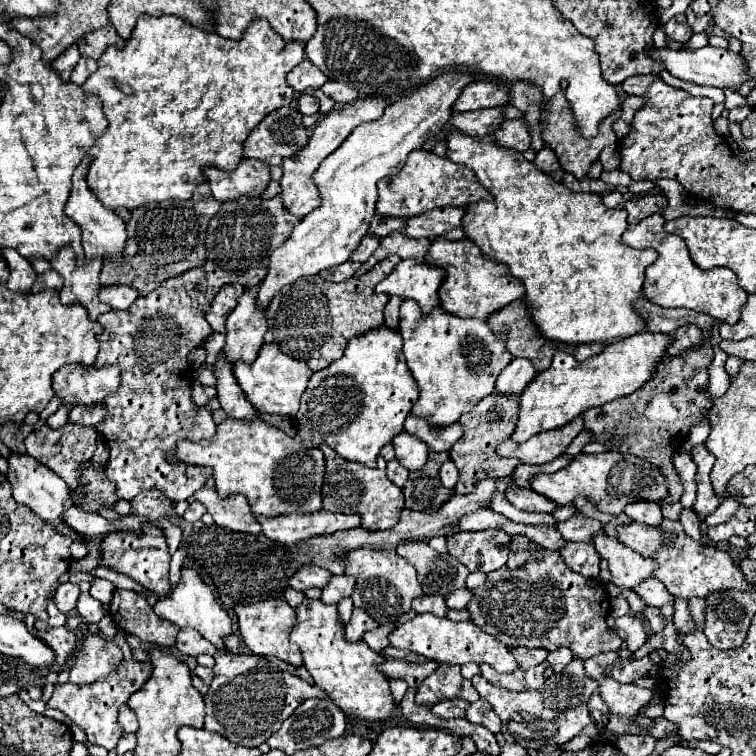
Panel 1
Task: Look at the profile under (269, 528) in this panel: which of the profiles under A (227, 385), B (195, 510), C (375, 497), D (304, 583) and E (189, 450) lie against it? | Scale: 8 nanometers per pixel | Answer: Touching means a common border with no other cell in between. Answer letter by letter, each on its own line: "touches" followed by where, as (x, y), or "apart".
A: apart
B: apart
C: touches (345, 513)
D: apart
E: touches (288, 513)

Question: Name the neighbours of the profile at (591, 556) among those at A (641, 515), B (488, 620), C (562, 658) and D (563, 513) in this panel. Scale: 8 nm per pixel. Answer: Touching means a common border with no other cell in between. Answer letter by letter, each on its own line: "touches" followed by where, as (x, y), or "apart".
A: apart
B: touches (575, 570)
C: apart
D: apart

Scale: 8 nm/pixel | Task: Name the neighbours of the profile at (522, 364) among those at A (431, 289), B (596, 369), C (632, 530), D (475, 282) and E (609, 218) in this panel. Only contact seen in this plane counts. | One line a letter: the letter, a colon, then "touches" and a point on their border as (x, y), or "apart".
A: apart
B: touches (527, 384)
C: apart
D: apart
E: apart

